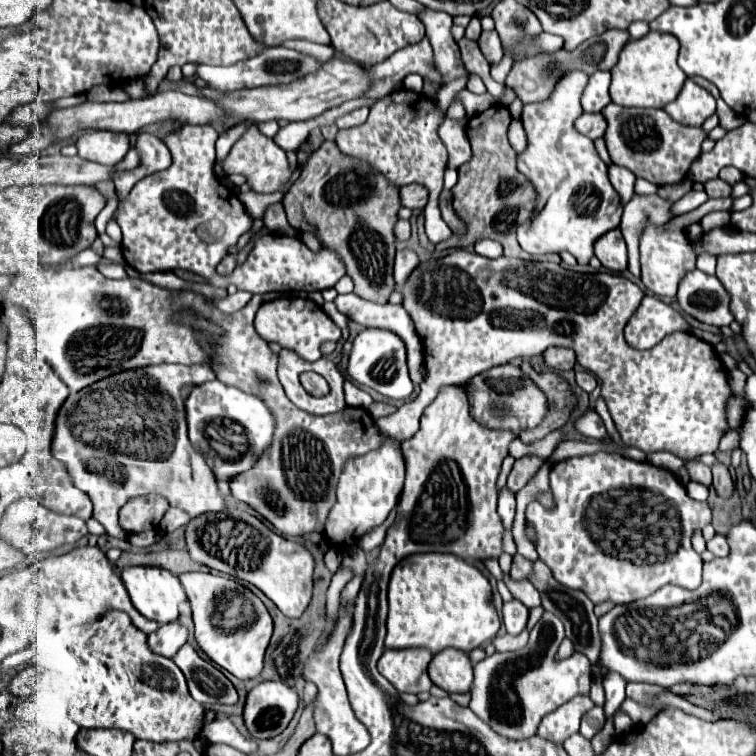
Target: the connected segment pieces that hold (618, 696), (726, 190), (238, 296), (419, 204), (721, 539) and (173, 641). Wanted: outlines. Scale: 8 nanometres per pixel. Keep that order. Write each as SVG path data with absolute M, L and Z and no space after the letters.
M607 672L605 678L603 678L603 686L605 686L605 694L607 694L607 702L605 702L605 712L607 716L613 716L621 702L625 700L625 678L613 674L613 672Z
M715 178L715 180L709 180L705 184L705 192L709 194L709 198L725 198L731 194L731 186L727 182Z
M235 292L235 294L229 294L229 296L221 298L221 300L213 300L213 304L215 304L221 312L231 314L231 312L241 310L241 308L251 300L251 296L253 296L253 294L249 294L249 292Z
M407 184L399 188L401 206L411 210L423 210L427 204L427 190L421 184Z
M715 534L711 540L707 540L707 550L709 550L713 556L725 556L725 554L729 554L729 546L727 546L725 536Z
M179 622L161 624L155 632L147 636L147 644L151 646L151 650L165 658L171 658L185 642L187 642L187 628L181 626Z

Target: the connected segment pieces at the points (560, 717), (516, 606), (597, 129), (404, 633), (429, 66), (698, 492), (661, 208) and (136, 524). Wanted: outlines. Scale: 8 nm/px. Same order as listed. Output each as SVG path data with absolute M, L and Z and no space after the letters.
M575 696L569 702L565 702L561 708L557 708L555 712L551 712L549 716L543 718L541 726L539 726L539 736L547 738L551 742L563 744L565 738L573 736L575 732L579 732L579 722L581 716L591 710L595 704L591 702L589 696Z
M513 598L511 602L503 604L503 624L509 634L519 634L527 626L527 616L529 608L519 600Z
M583 112L577 120L575 120L575 128L587 136L587 138L601 138L605 134L605 118L597 112L597 114L589 114L589 112Z
M427 552L401 560L389 580L389 616L385 648L423 646L437 654L443 648L471 652L485 646L499 630L499 616L491 604L489 580L453 554Z
M427 38L413 46L405 46L385 62L371 66L369 76L373 80L373 86L365 96L383 98L391 92L393 84L403 80L407 74L419 74L423 80L433 80L437 86L443 86L443 76L433 64L433 50Z
M687 482L687 494L693 498L693 500L707 500L709 496L709 488L699 484L699 482Z
M633 194L633 198L623 206L623 216L621 216L621 232L625 236L627 242L627 250L629 250L629 266L627 270L633 276L639 276L639 240L643 230L651 224L651 226L661 226L665 222L669 222L671 216L671 202L659 198L657 194L651 196L639 196Z
M157 494L133 498L119 510L119 526L129 534L155 530L167 508L169 502Z

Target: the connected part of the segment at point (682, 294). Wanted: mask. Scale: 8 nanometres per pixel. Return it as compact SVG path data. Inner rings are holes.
M691 270L679 282L677 302L683 312L699 322L713 326L729 326L733 314L729 310L729 294L715 276Z

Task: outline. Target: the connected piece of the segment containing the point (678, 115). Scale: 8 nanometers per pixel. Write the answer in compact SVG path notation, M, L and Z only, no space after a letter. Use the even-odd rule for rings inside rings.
M687 78L677 100L667 104L665 112L683 126L701 126L709 116L715 114L715 98Z

